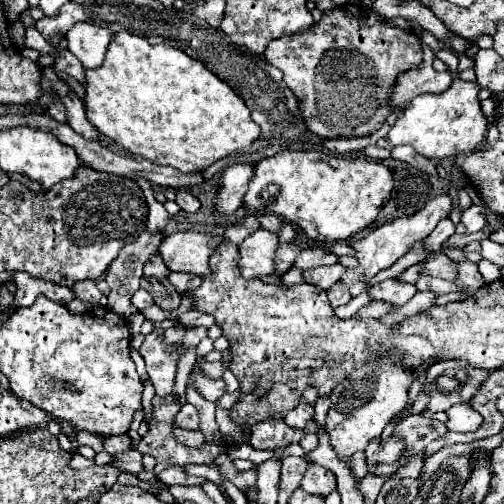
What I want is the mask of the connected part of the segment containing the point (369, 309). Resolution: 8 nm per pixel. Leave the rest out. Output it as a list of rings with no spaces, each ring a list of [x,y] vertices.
[[[372,302],[369,305],[360,309],[357,313],[357,317],[360,319],[374,318],[379,319],[384,314],[388,313],[392,308],[390,304],[386,304],[384,302]]]

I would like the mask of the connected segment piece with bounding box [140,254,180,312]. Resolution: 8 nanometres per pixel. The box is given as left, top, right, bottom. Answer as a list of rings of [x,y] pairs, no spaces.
[[[154,254],[146,264],[144,264],[144,276],[142,276],[142,288],[150,292],[152,300],[156,306],[160,306],[164,312],[172,312],[178,308],[180,294],[168,280],[170,270],[164,266],[160,254]]]

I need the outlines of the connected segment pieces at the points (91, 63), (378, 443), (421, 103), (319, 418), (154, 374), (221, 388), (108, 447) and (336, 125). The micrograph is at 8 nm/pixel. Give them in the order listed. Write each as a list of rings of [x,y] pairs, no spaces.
[[[78,22],[66,32],[68,50],[82,62],[86,68],[96,68],[104,60],[104,52],[108,48],[108,42],[112,38],[112,32],[108,28]]]
[[[394,434],[388,436],[386,440],[382,440],[380,436],[376,436],[376,438],[368,444],[368,448],[364,450],[370,472],[372,472],[372,468],[374,468],[378,462],[386,462],[386,464],[398,462],[398,458],[400,458],[402,452],[404,452],[404,442],[402,442],[400,438],[396,438]]]
[[[456,78],[448,90],[442,94],[420,94],[416,96],[404,114],[396,120],[396,124],[390,128],[386,140],[390,146],[398,144],[410,144],[418,154],[426,158],[446,158],[446,156],[458,156],[468,154],[480,146],[480,142],[486,136],[488,120],[480,110],[478,102],[478,84],[476,82],[464,82]]]
[[[318,398],[316,400],[316,422],[324,426],[324,420],[326,420],[326,414],[328,414],[328,408],[330,408],[330,398]]]
[[[196,326],[192,330],[184,328],[168,328],[168,330],[158,330],[154,328],[142,342],[140,354],[146,362],[146,372],[156,388],[158,396],[168,396],[174,386],[174,376],[176,376],[176,360],[180,352],[166,356],[164,348],[174,342],[184,342],[184,350],[190,346],[196,346],[202,338],[206,336],[204,326]]]
[[[196,372],[194,378],[196,378],[196,388],[198,388],[198,392],[200,392],[206,400],[216,402],[218,398],[222,398],[222,396],[226,394],[226,382],[224,382],[222,378],[210,380],[210,378],[202,376],[200,372]]]
[[[117,435],[117,436],[109,436],[109,438],[106,438],[104,441],[104,449],[112,454],[115,454],[116,452],[124,452],[126,449],[130,449],[130,445],[132,440],[130,438],[124,438],[121,441],[120,437],[129,437],[128,435]]]
[[[346,4],[322,12],[320,22],[308,30],[300,30],[290,36],[280,36],[272,40],[264,58],[268,64],[276,66],[284,74],[284,82],[294,92],[302,118],[312,134],[324,136],[328,140],[336,138],[360,138],[370,136],[380,130],[380,126],[390,116],[390,94],[396,84],[396,78],[402,72],[408,72],[422,62],[422,46],[414,32],[392,26],[372,8],[364,4]]]

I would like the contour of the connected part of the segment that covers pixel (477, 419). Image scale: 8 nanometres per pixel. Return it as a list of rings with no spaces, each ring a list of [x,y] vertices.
[[[456,404],[446,412],[446,428],[454,432],[474,432],[482,424],[482,416],[470,404]]]

